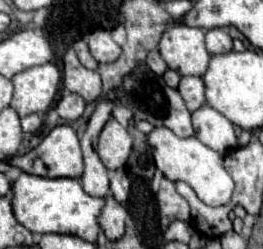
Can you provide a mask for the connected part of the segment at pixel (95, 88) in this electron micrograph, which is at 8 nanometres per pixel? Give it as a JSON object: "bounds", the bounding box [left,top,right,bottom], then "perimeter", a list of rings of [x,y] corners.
{"bounds":[63,49,101,103],"perimeter":[[[69,49],[65,53],[65,57],[63,57],[63,85],[71,93],[81,95],[87,103],[97,101],[99,95],[101,95],[101,79],[99,79],[99,73],[85,69],[79,63],[77,53],[73,49]]]}

